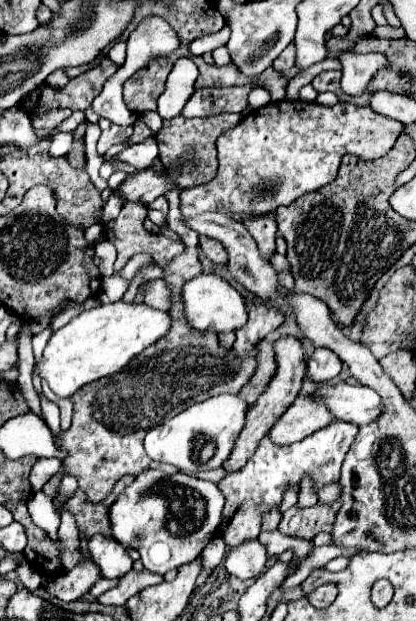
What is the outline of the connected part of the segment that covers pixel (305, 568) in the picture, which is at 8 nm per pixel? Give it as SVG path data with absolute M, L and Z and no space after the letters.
M335 545L314 547L307 559L300 562L297 570L283 581L285 589L293 589L311 574L316 568L324 567L330 560L344 555L351 558L361 552L357 548L339 548Z

